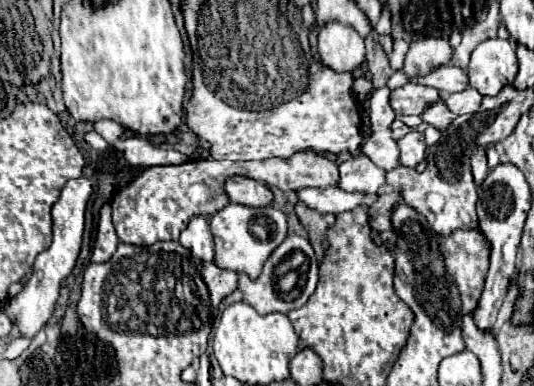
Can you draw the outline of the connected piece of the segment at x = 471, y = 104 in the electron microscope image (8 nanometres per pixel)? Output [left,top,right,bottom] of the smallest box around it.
[445,88,483,114]

